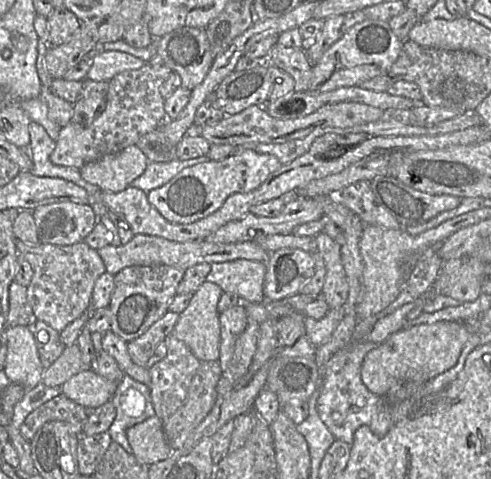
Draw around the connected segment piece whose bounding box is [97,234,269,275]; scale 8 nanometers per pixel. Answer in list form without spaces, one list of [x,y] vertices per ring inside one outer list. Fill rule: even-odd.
[[[137,234],[129,242],[121,245],[108,245],[97,249],[105,265],[105,272],[115,275],[126,267],[168,265],[179,269],[187,269],[197,263],[219,263],[236,259],[265,261],[267,252],[256,241],[237,241],[231,243],[214,243],[204,239],[186,242],[175,242],[160,236]]]

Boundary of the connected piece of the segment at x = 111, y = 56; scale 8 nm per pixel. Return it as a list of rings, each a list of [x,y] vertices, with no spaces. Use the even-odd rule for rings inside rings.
[[[100,50],[92,59],[86,80],[110,81],[123,71],[139,69],[146,61],[120,51]]]

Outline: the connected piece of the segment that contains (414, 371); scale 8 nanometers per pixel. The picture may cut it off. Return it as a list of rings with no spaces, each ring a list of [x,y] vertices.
[[[438,321],[404,327],[366,354],[361,379],[370,392],[379,396],[402,385],[423,384],[456,366],[469,337],[463,322]]]

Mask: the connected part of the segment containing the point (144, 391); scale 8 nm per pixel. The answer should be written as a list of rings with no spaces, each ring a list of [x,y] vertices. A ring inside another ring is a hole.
[[[125,375],[118,382],[112,401],[117,409],[117,415],[108,433],[113,442],[131,452],[127,439],[128,429],[154,415],[150,389],[146,384]]]

